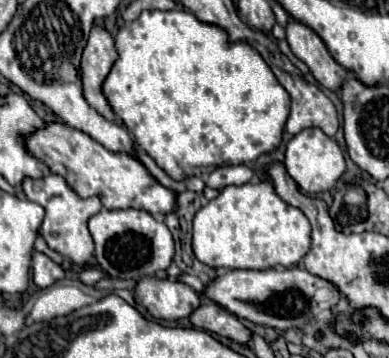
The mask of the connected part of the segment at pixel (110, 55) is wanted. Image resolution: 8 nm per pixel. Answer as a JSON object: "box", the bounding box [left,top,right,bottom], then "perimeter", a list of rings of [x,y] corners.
{"box":[80,26,122,126],"perimeter":[[[94,26],[94,30],[88,38],[88,44],[84,48],[82,68],[80,68],[82,70],[84,98],[106,120],[122,126],[122,122],[116,120],[116,114],[112,112],[112,106],[108,104],[108,100],[102,92],[102,82],[110,74],[110,68],[116,60],[118,60],[118,52],[114,46],[114,38],[106,32],[106,28]]]}

